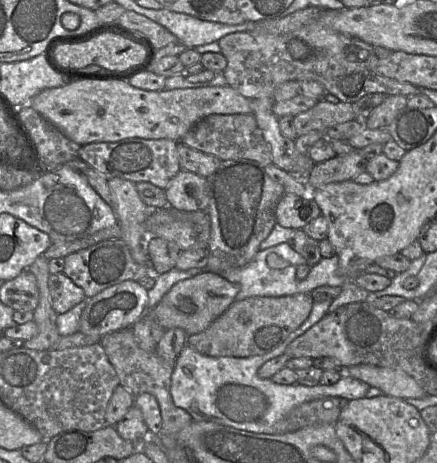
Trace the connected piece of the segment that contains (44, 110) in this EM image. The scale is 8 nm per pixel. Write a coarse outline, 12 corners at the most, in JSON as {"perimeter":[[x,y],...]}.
{"perimeter":[[84,79],[28,104],[81,146],[180,141],[252,113],[229,85],[147,91]]}

